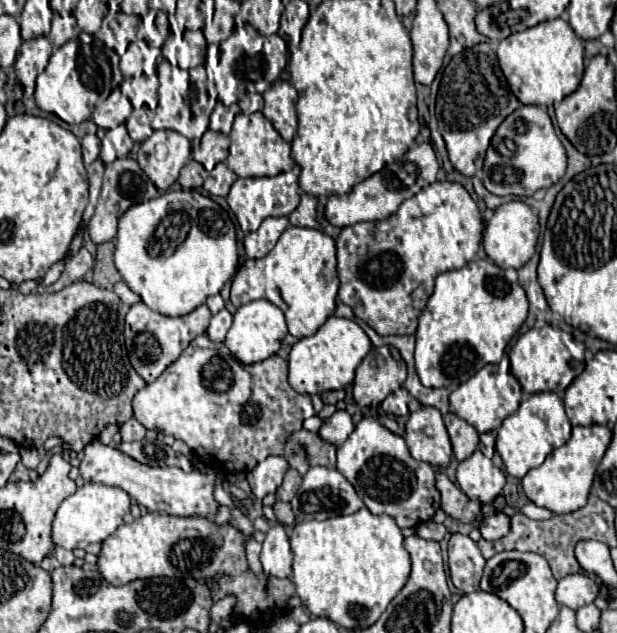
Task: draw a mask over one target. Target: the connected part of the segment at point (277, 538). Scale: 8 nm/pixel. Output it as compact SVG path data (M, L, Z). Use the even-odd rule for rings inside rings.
M282 523L270 527L270 531L266 533L260 561L262 561L264 573L268 575L274 575L280 579L292 575L292 553L290 553L288 535Z

